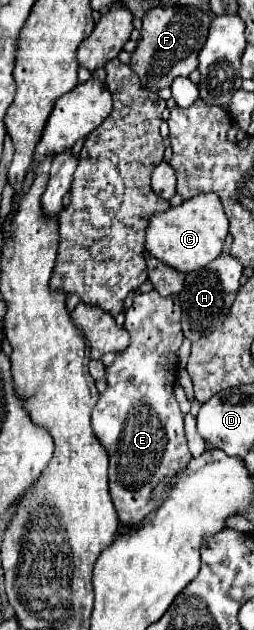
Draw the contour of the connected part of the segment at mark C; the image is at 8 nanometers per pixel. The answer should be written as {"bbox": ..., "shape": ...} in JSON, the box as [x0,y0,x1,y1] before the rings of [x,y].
{"bbox":[145,193,229,273],"shape":[[[203,193],[189,201],[183,201],[177,207],[169,207],[163,213],[155,213],[147,225],[145,249],[157,261],[181,273],[191,273],[209,265],[213,259],[219,257],[227,237],[227,229],[229,229],[229,221],[219,201],[219,195]]]}

